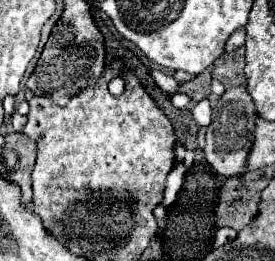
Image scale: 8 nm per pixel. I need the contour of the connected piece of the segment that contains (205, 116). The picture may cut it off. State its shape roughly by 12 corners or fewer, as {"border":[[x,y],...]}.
{"border":[[201,100],[191,110],[199,126],[211,122],[209,100]]}

